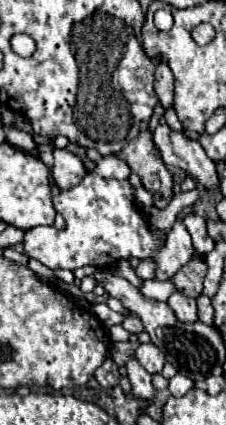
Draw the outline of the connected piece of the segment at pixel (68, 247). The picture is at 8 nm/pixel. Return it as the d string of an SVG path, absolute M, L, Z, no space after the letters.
M87 173L85 179L77 187L71 187L69 191L59 193L53 199L53 207L55 207L57 213L63 215L65 229L59 231L55 227L33 227L33 229L25 231L25 241L23 241L25 255L29 255L31 259L37 259L39 263L43 263L49 269L75 271L75 269L81 269L81 267L87 267L87 265L97 267L97 269L109 269L109 267L113 267L115 263L119 263L123 259L133 259L135 257L139 261L153 261L157 265L155 267L155 279L157 281L167 281L185 263L189 263L189 259L195 253L193 243L191 243L191 235L189 235L189 231L187 231L187 227L183 225L181 219L177 219L165 235L161 235L161 231L153 229L147 223L145 215L139 211L139 207L133 201L133 191L131 191L131 185L129 185L127 179L117 181L117 179L105 179L97 173Z

